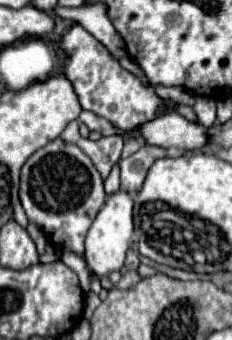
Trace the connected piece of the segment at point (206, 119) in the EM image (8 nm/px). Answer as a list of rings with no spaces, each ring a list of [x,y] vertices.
[[[199,95],[199,97],[195,99],[193,109],[195,109],[201,125],[209,127],[209,125],[215,123],[215,101],[213,101],[211,97],[201,97],[201,95]]]

